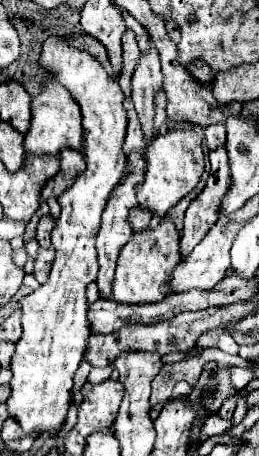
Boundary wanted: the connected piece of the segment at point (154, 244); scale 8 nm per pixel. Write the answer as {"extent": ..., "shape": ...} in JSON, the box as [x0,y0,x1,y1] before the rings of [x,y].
{"extent":[112,220,182,304],"shape":[[[170,220],[160,222],[154,230],[136,232],[132,240],[120,250],[114,282],[112,300],[122,304],[150,304],[164,300],[170,292],[170,280],[174,268],[182,262],[180,256],[180,234]]]}

